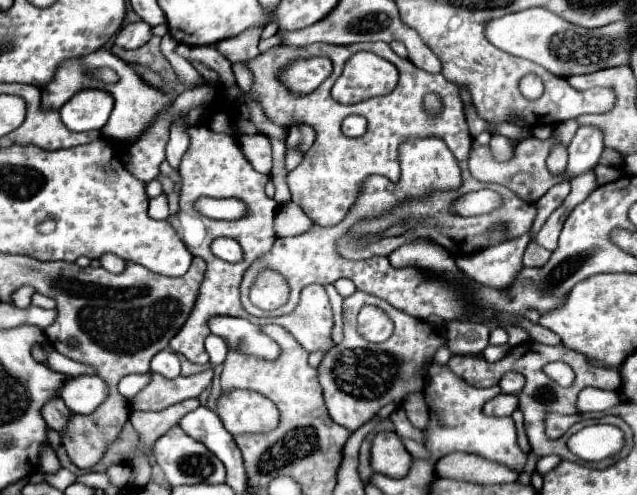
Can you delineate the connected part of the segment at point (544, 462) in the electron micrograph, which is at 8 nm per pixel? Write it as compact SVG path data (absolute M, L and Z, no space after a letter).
M550 455L550 457L542 457L542 459L538 461L538 467L536 467L536 471L544 475L544 473L552 471L552 469L554 469L554 467L556 467L560 461L562 461L562 459L560 459L560 457L556 457L556 455Z

